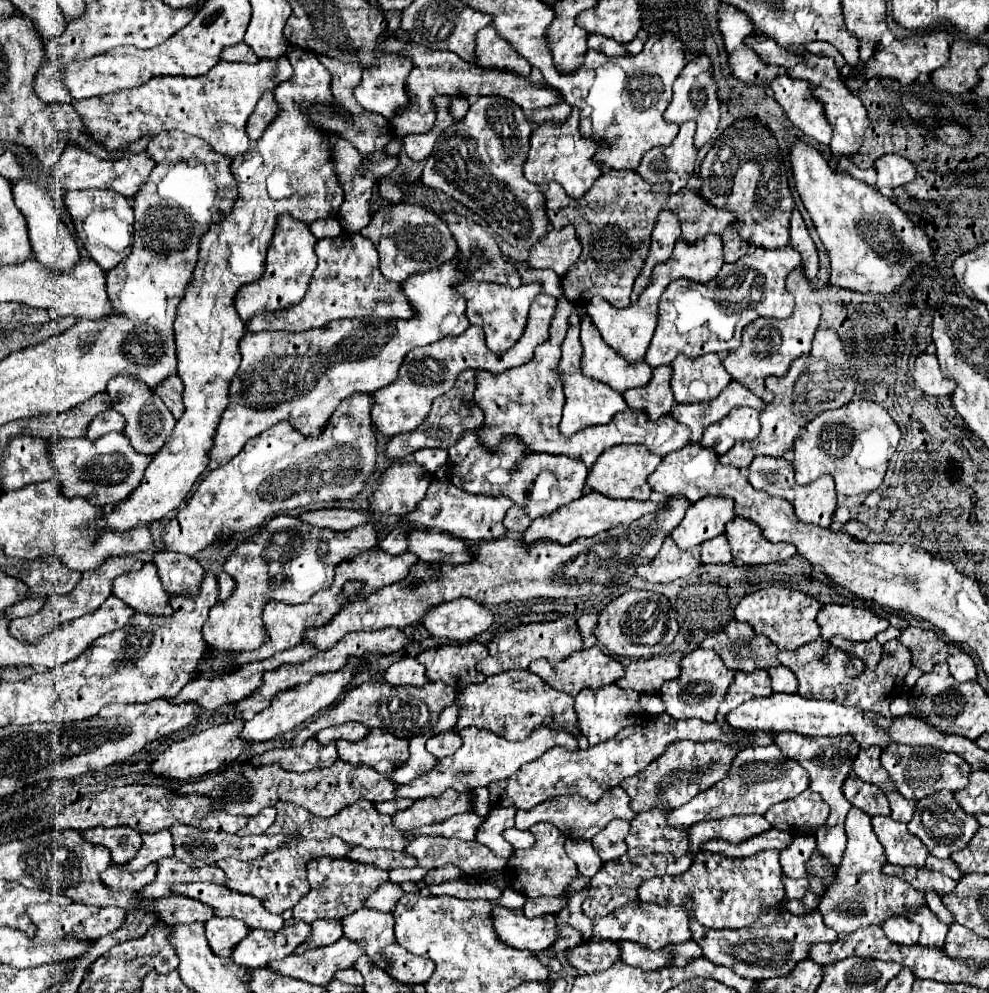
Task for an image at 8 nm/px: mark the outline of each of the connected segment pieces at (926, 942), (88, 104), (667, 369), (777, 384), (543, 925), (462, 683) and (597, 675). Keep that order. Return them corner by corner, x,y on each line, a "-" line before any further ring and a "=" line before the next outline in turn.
929,908
911,912
909,920
917,922
923,928
921,936
919,936
919,946
943,946
945,944
945,934
947,934
949,926
941,924
=
261,58
255,64
219,62
201,78
185,76
157,76
133,88
105,94
101,98
75,100
75,110
85,118
85,126
93,138
103,142
109,150
117,150
143,136
157,136
165,130
183,130
191,136
203,138
215,152
237,156
251,148
245,134
245,124
255,110
259,98
267,90
275,90
281,82
293,76
293,66
287,58
=
659,366
653,370
653,376
647,386
627,390
623,398
631,410
643,412
649,420
657,420
669,414
675,404
669,380
671,380
671,366
=
819,328
813,340
813,350
809,356
795,360
785,378
769,376
765,378
765,386
773,392
773,402
761,410
761,434
751,442
737,442
733,450
719,456
721,464
731,464
747,468
755,456
785,456
793,448
793,440
801,436
801,430
811,422
817,414
833,408
841,408
853,400
855,382
849,374
849,364
845,358
843,344
833,328
=
495,908
493,910
493,926
495,926
497,936
503,942
507,942
509,946
527,948
527,950
533,950
533,952
547,950
557,940
557,918
549,918
549,914
545,914
545,918
527,918
521,912
515,914
515,910
=
469,640
431,648
415,658
427,668
429,682
441,680
453,688
465,688
467,684
483,680
481,674
477,672
477,664
485,656
487,656
485,644
=
591,646
589,650
579,650
577,654
557,662
549,684
575,696
583,688
597,690
605,684
613,684
617,678
623,678
621,662
605,654
601,648

